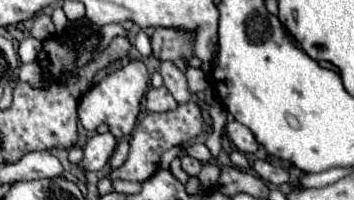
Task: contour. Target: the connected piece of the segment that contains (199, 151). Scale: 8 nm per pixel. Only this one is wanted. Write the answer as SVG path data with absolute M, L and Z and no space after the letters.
M193 144L193 146L189 146L185 152L187 152L189 156L193 156L193 158L197 158L201 164L207 164L207 162L211 160L211 152L209 152L209 148L207 148L205 144Z

